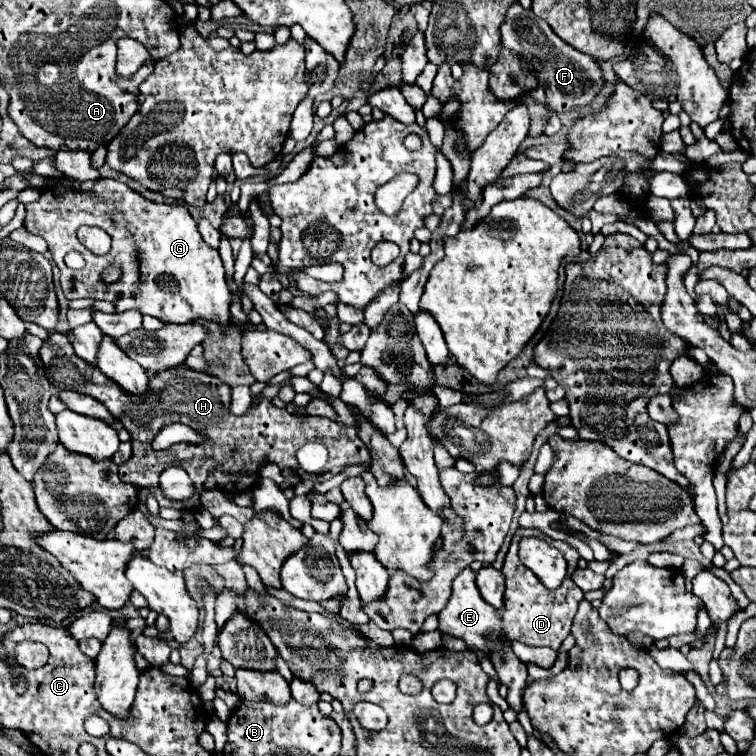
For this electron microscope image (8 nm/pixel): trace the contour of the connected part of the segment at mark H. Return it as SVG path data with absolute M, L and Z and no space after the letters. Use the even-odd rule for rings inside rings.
M52 332L42 348L40 348L40 360L46 368L48 380L62 390L74 390L80 394L94 396L100 400L112 416L130 432L132 436L132 458L120 466L120 480L126 484L134 484L138 488L150 488L154 492L154 498L158 504L164 508L188 508L196 510L200 506L200 492L204 490L204 484L208 482L210 476L214 476L216 486L234 496L238 492L250 490L256 480L244 480L244 478L258 478L258 472L266 464L276 464L280 470L294 470L302 480L310 480L312 476L304 472L298 462L296 462L296 452L306 444L306 442L322 442L328 448L328 462L326 466L318 472L324 474L326 470L334 466L348 466L348 464L368 464L370 462L370 452L364 446L364 442L358 438L356 428L340 426L334 420L328 418L318 418L318 416L296 416L290 414L286 408L276 408L270 398L260 398L256 408L248 408L246 414L234 416L230 412L230 402L232 402L232 392L230 388L216 380L214 376L190 370L186 366L172 368L172 372L160 372L150 380L150 390L144 396L124 396L120 388L114 388L112 380L108 380L98 368L88 366L84 360L80 360L74 354L72 344L68 338L60 332ZM180 422L186 424L202 434L208 436L208 442L202 442L200 446L194 444L174 444L168 450L154 452L150 442L154 434L164 426ZM168 466L182 466L188 476L192 478L196 486L194 498L186 502L172 502L162 496L162 490L158 486L160 472Z

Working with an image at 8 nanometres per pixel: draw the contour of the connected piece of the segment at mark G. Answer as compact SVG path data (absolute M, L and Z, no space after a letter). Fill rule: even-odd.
M60 178L52 180L52 186L42 192L38 202L26 204L24 228L46 240L48 250L60 268L60 284L68 300L108 300L118 312L136 308L164 324L210 320L224 328L232 320L232 296L226 286L220 254L212 252L212 248L204 244L196 220L184 206L148 202L138 192L116 180L78 182ZM80 224L106 230L112 236L110 252L94 256L86 250L76 238ZM70 250L78 250L84 256L86 268L70 270L64 264L64 256ZM112 264L122 268L122 278L120 282L106 286L102 282L102 272Z

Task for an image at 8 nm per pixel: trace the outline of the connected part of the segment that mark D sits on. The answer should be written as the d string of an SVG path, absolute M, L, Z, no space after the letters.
M518 528L516 534L514 534L514 540L508 548L508 554L506 554L506 560L504 560L504 566L502 566L502 574L506 576L506 592L504 592L504 632L508 632L508 640L518 640L518 642L524 642L528 646L548 646L548 648L554 648L558 650L564 642L564 638L570 634L570 626L572 626L572 620L574 620L574 614L578 610L578 604L582 602L584 594L578 586L574 586L572 582L572 574L576 570L576 562L580 558L578 550L572 548L568 542L564 540L558 540L558 542L552 542L556 544L556 548L564 554L564 558L568 560L568 576L564 580L564 584L556 590L548 590L546 586L542 586L542 582L530 572L524 568L524 564L520 562L518 558L518 540L522 536L540 536L542 532L540 530L530 530L530 528Z

